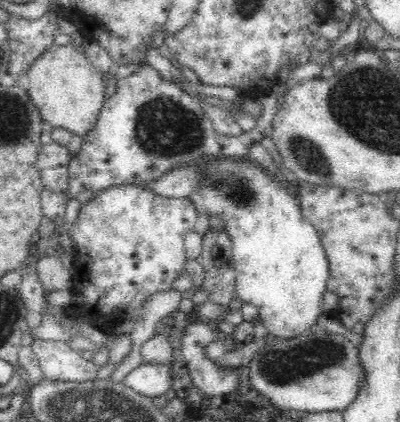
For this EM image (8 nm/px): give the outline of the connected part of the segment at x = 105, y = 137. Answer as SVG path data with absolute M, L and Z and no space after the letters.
M144 64L131 75L117 79L114 94L104 100L97 122L82 136L80 150L69 161L67 194L44 192L40 199L42 216L61 226L68 199L76 198L83 190L97 193L125 184L143 187L199 156L246 156L247 148L259 144L261 132L270 128L263 120L256 125L237 136L217 133L193 96L161 79L157 69Z

